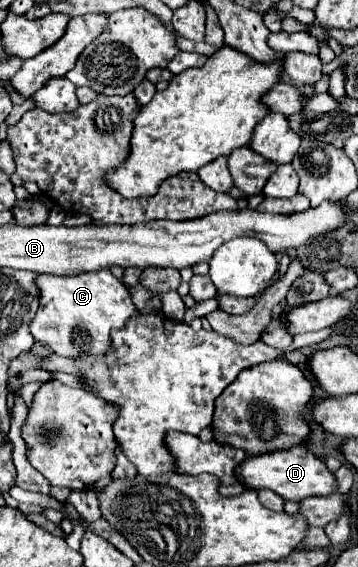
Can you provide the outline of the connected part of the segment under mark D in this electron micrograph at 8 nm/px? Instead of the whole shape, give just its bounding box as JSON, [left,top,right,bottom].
[237,445,337,501]

